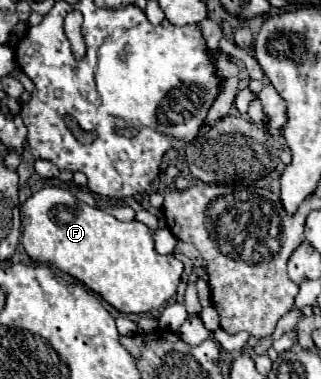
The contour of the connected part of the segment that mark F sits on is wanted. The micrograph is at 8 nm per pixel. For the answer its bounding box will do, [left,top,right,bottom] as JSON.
[21,187,183,313]

